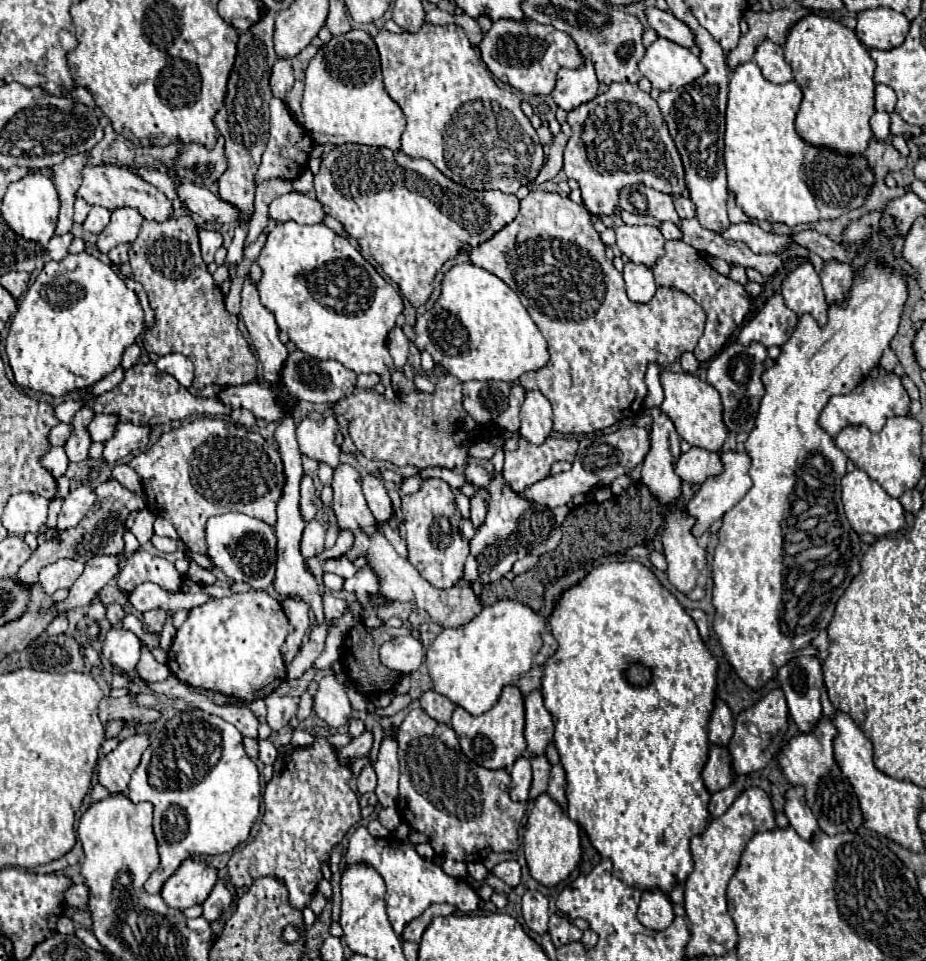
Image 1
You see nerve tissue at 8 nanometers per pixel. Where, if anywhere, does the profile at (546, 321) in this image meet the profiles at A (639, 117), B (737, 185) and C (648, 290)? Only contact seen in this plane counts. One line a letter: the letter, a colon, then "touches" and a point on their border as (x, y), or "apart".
A: touches (587, 210)
B: apart
C: touches (632, 299)

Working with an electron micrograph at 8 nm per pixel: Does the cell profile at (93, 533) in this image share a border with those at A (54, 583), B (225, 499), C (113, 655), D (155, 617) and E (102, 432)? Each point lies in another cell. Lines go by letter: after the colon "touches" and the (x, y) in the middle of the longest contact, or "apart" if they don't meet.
A: touches (55, 561)
B: touches (144, 497)
C: apart
D: apart
E: apart

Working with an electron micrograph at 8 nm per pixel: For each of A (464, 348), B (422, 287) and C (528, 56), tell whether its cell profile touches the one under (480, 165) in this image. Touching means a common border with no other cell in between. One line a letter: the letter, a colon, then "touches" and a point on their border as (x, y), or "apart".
A: apart
B: touches (458, 183)
C: touches (486, 65)

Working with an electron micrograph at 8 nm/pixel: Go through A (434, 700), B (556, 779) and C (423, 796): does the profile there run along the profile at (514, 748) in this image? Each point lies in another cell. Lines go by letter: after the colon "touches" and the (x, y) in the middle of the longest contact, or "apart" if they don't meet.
A: touches (451, 715)
B: apart
C: touches (472, 759)

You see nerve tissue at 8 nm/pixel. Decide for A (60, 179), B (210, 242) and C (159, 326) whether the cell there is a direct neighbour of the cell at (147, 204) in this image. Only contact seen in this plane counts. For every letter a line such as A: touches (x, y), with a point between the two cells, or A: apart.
A: touches (81, 178)
B: apart
C: touches (159, 221)

